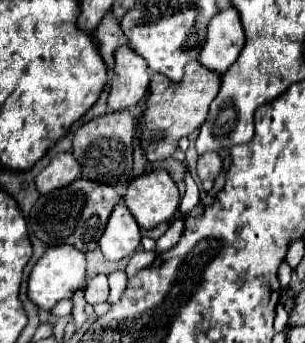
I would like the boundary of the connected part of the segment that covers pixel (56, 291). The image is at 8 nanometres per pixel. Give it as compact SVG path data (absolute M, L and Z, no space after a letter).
M67 245L51 247L41 255L41 259L31 269L31 275L27 281L27 297L39 309L51 311L55 303L59 303L61 299L71 299L77 287L83 283L83 279L85 279L85 255L75 247L67 247Z

